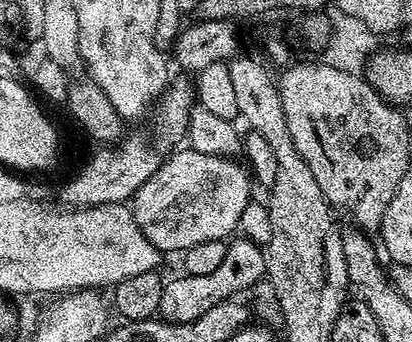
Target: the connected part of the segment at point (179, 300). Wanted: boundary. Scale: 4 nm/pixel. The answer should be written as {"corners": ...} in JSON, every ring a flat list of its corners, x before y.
{"corners":[[234,237,227,245,220,261,219,268,207,275,191,275,186,273,183,278,177,278,174,282,166,281,162,288,162,307,181,306,179,321,183,324,191,324,191,320,199,320,207,308,219,304,225,298,237,298,241,296,248,286,253,286,257,281,266,277,265,255,266,251,256,246,249,238]]}

